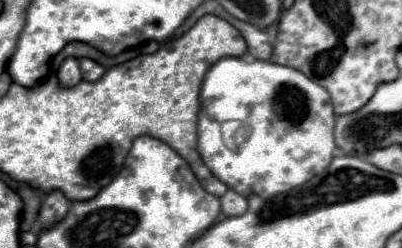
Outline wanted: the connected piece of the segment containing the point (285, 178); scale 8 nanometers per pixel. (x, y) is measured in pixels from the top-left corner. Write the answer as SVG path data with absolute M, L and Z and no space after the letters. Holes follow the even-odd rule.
M222 57L208 69L202 83L198 115L198 153L208 169L236 193L244 197L274 197L278 193L290 191L292 187L308 183L308 179L328 167L336 149L334 125L336 115L332 111L328 91L324 91L324 87L308 79L304 73L262 59ZM243 127L246 127L246 139L240 141L238 147L235 134Z

